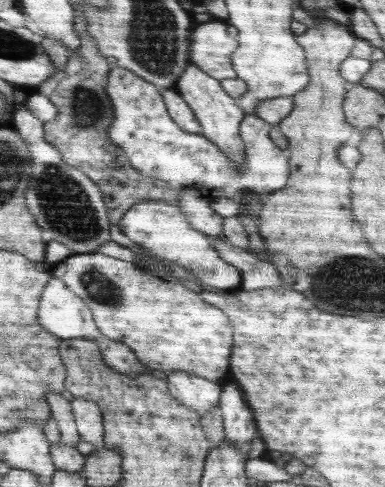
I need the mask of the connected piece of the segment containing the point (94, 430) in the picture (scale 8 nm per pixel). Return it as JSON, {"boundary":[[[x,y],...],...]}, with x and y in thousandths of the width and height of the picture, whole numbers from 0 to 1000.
{"boundary":[[[203,817],[187,821],[184,838],[210,903],[236,908],[249,920],[265,918],[273,889],[265,850],[260,850],[255,834],[234,821]]]}

